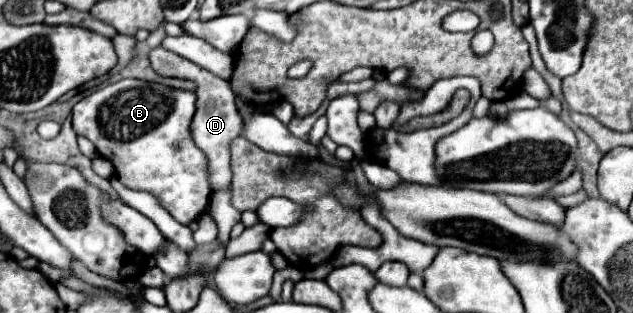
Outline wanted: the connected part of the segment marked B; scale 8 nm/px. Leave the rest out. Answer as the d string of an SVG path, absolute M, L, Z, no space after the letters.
M127 78L77 102L73 130L91 140L101 156L109 156L123 186L155 194L177 222L189 224L207 210L213 192L207 156L191 138L195 102L197 94L191 90Z

